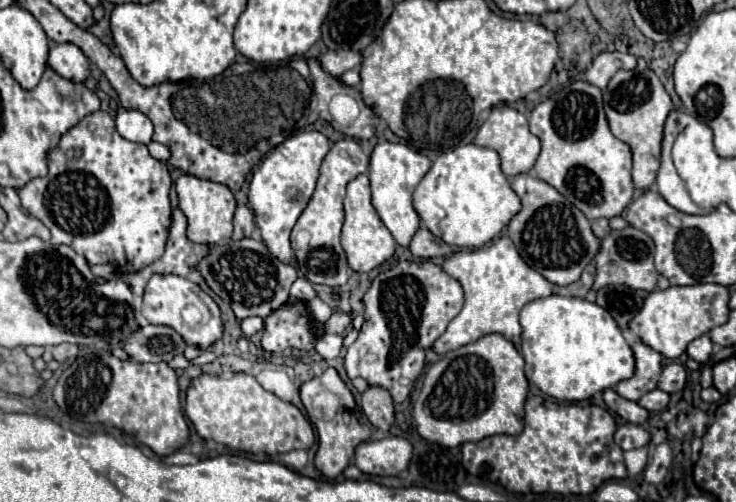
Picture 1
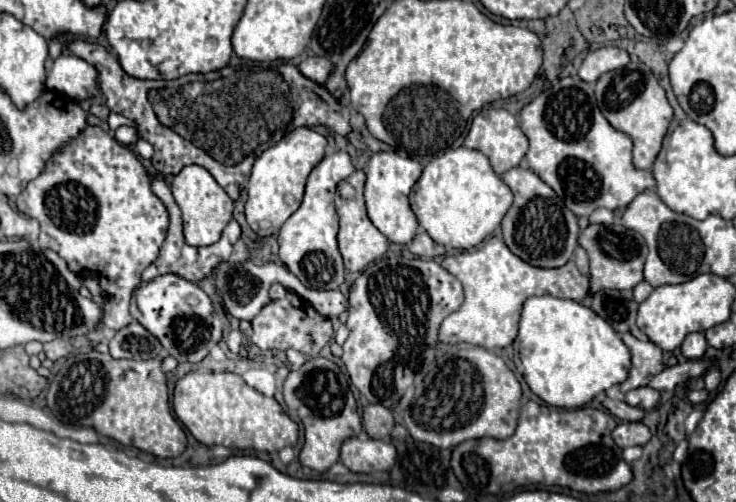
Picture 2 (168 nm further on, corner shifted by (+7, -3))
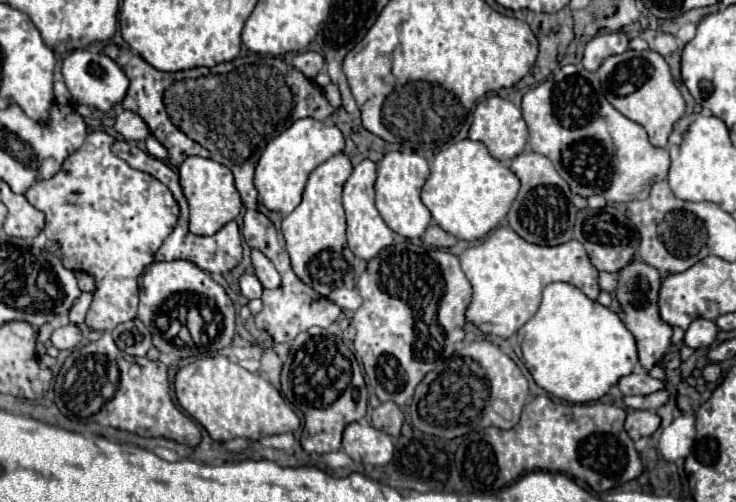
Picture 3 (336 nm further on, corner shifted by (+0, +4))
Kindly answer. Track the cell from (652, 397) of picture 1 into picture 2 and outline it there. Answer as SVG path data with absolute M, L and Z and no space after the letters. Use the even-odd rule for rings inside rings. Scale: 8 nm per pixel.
M641 386L637 390L629 390L629 394L625 394L625 402L629 406L639 406L643 410L651 410L659 402L659 392L649 386Z

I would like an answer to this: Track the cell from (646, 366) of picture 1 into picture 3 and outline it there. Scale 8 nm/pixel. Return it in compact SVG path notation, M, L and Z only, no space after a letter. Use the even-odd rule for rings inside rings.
M638 257L624 267L624 271L618 273L618 287L616 287L616 297L620 301L620 307L624 311L624 325L626 329L634 335L636 345L638 345L638 359L644 371L650 371L656 363L662 361L662 357L670 351L670 337L672 337L672 327L666 325L658 317L658 289L662 283L662 275L654 269L642 263Z

